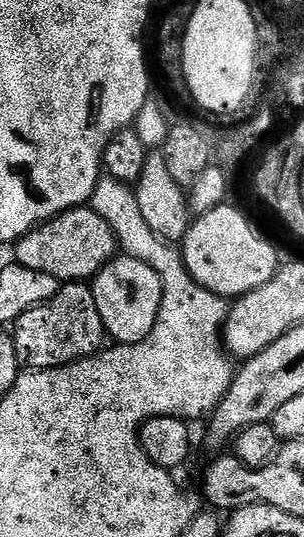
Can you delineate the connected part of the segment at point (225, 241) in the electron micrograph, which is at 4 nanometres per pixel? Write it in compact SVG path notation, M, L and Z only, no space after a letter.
M232 204L194 217L179 249L189 275L204 290L226 300L236 300L267 284L279 269L276 248L249 223L248 216Z

